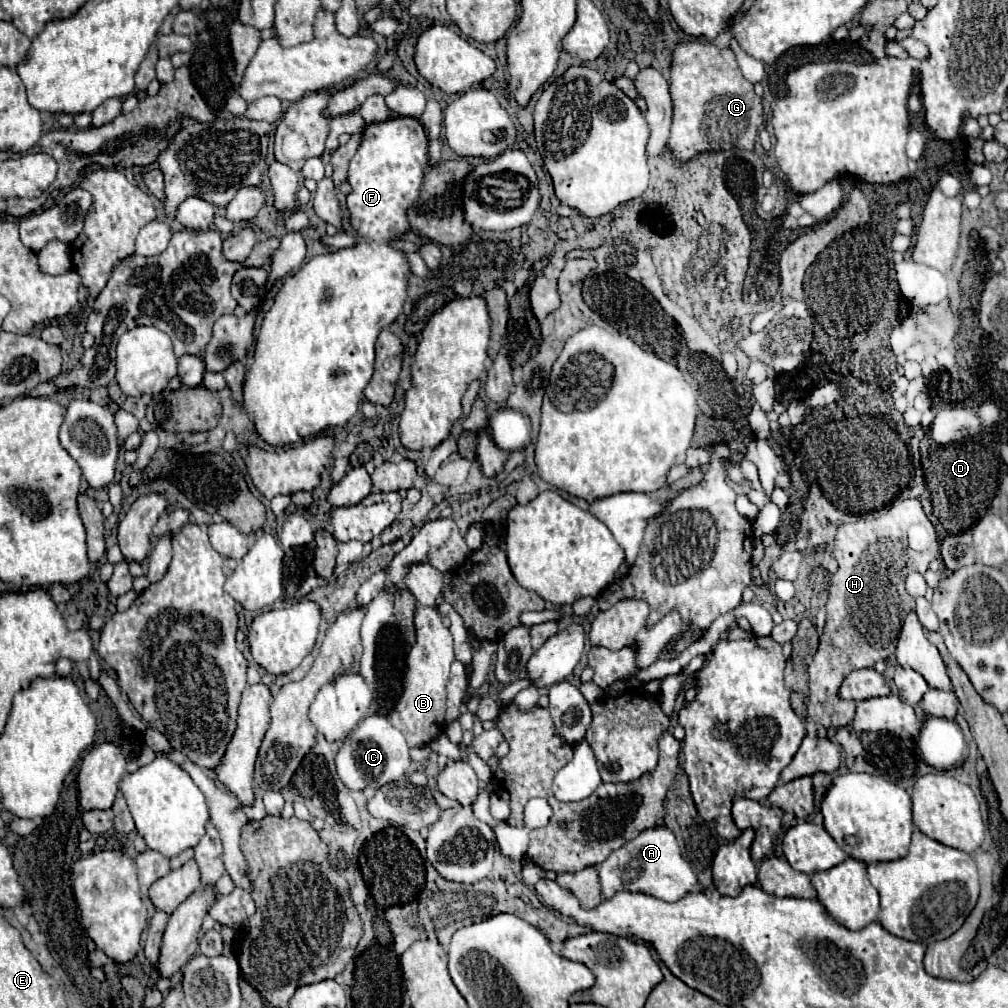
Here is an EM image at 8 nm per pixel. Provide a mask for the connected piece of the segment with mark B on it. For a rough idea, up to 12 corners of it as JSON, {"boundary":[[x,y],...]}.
{"boundary":[[417,606],[417,642],[389,720],[409,746],[445,730],[455,656],[437,608]]}

